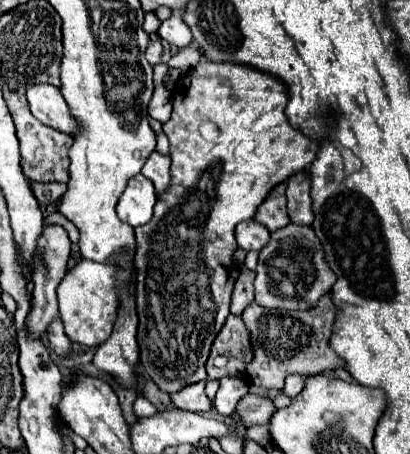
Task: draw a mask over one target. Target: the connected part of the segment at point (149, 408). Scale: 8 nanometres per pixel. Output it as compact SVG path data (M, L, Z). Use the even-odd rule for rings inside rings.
M137 395L135 403L133 403L133 411L135 411L137 417L139 415L153 415L155 413L155 405L151 405L143 395Z

